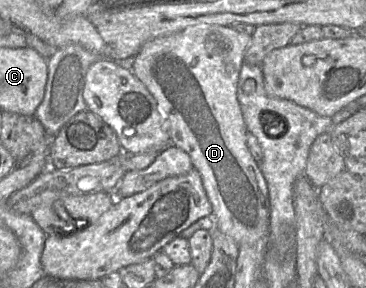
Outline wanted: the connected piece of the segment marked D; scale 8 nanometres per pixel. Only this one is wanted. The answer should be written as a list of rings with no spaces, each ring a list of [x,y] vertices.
[[[199,24],[145,43],[134,56],[131,71],[155,98],[168,127],[170,142],[188,154],[201,175],[212,206],[215,227],[238,245],[254,244],[268,233],[268,187],[247,146],[247,127],[237,99],[239,72],[252,36],[229,26]]]

